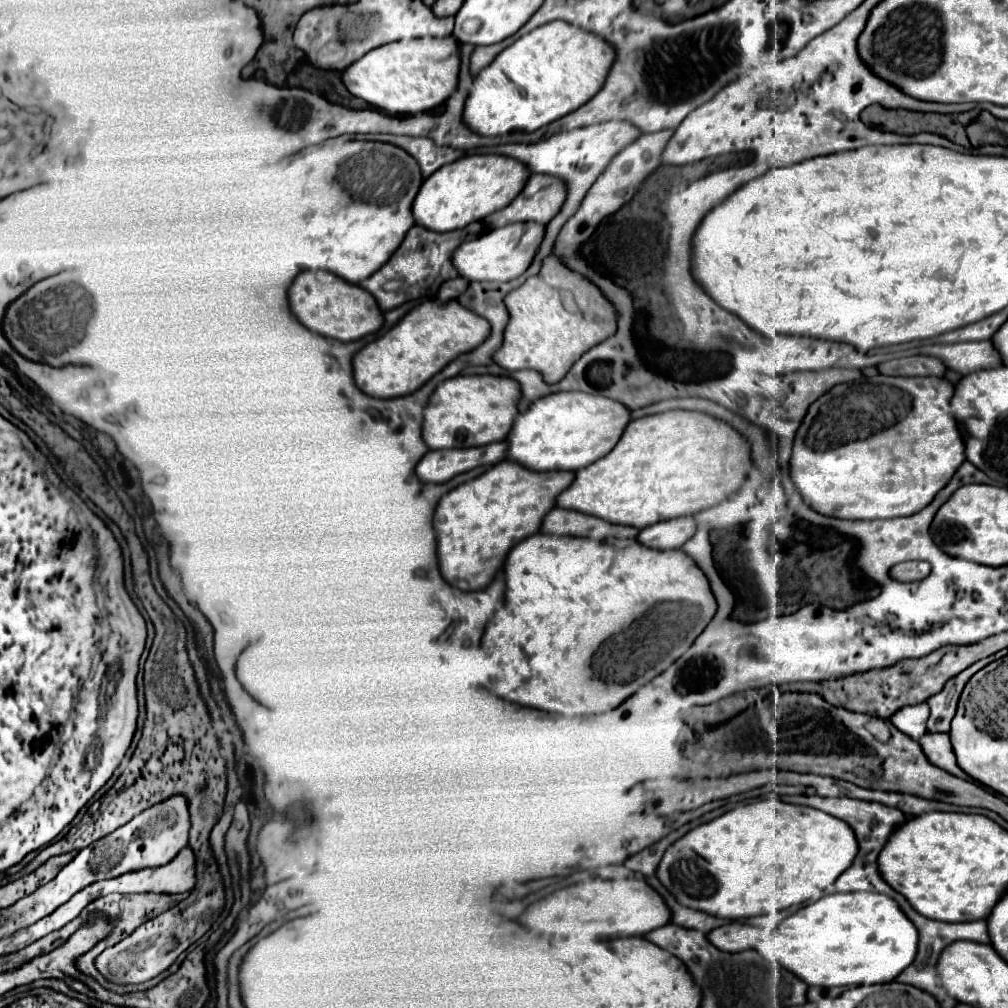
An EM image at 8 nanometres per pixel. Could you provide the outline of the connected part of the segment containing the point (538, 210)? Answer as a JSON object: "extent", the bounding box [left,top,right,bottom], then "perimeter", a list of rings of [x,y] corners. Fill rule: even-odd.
{"extent":[485,174,567,228],"perimeter":[[[533,174],[523,192],[503,210],[485,218],[489,228],[499,228],[513,222],[541,222],[547,224],[559,214],[567,198],[567,184],[557,176]]]}

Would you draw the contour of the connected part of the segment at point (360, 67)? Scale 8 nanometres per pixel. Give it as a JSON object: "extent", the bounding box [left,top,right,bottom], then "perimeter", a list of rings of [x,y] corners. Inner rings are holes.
{"extent":[343,34,459,114],"perimeter":[[[453,34],[443,38],[411,38],[367,52],[345,70],[343,82],[351,88],[353,96],[387,114],[421,114],[443,104],[455,92],[459,68],[459,40]]]}

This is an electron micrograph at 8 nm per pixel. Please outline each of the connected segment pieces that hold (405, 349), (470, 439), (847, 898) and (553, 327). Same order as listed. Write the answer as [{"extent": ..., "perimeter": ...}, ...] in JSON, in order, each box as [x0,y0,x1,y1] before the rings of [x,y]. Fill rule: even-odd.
[{"extent":[353,300,491,398],"perimeter":[[[427,300],[401,318],[385,336],[369,342],[353,358],[357,386],[375,398],[395,398],[419,390],[459,354],[475,350],[491,334],[491,324],[457,300]]]},{"extent":[423,376,521,450],"perimeter":[[[455,376],[439,384],[425,408],[423,440],[431,450],[467,448],[507,438],[519,410],[521,386],[507,376]]]},{"extent":[753,892,919,986],"perimeter":[[[879,892],[829,894],[785,918],[777,930],[753,948],[767,960],[779,962],[809,986],[861,986],[893,982],[913,964],[919,944],[915,924],[899,904]]]},{"extent":[495,256,617,384],"perimeter":[[[547,256],[541,274],[525,280],[523,286],[505,296],[511,320],[505,328],[503,346],[495,352],[495,362],[505,370],[537,370],[545,382],[555,384],[571,366],[595,344],[607,340],[617,330],[617,310],[591,280],[569,270],[561,258]]]}]

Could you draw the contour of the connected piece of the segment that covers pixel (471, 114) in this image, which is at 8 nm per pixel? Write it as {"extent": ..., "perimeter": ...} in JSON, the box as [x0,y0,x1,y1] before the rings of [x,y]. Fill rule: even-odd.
{"extent":[463,20,615,136],"perimeter":[[[563,20],[539,26],[529,34],[521,36],[509,48],[505,48],[487,68],[483,68],[477,74],[471,94],[465,102],[463,120],[467,120],[467,126],[481,136],[501,136],[513,130],[525,130],[525,132],[539,130],[541,126],[547,126],[563,118],[565,114],[577,110],[585,102],[589,102],[595,96],[595,92],[599,92],[601,86],[605,84],[605,78],[613,62],[615,62],[615,48],[593,32],[577,28]]]}

